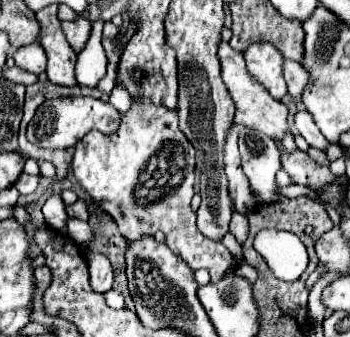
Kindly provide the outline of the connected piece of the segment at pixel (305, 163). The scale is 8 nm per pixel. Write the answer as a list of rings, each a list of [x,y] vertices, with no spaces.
[[[276,140],[276,146],[282,154],[282,166],[294,184],[302,184],[302,186],[318,190],[318,188],[326,186],[328,182],[332,182],[334,176],[332,176],[330,168],[324,168],[324,166],[316,164],[314,160],[310,160],[306,152],[302,152],[302,150],[286,152],[280,140]]]

